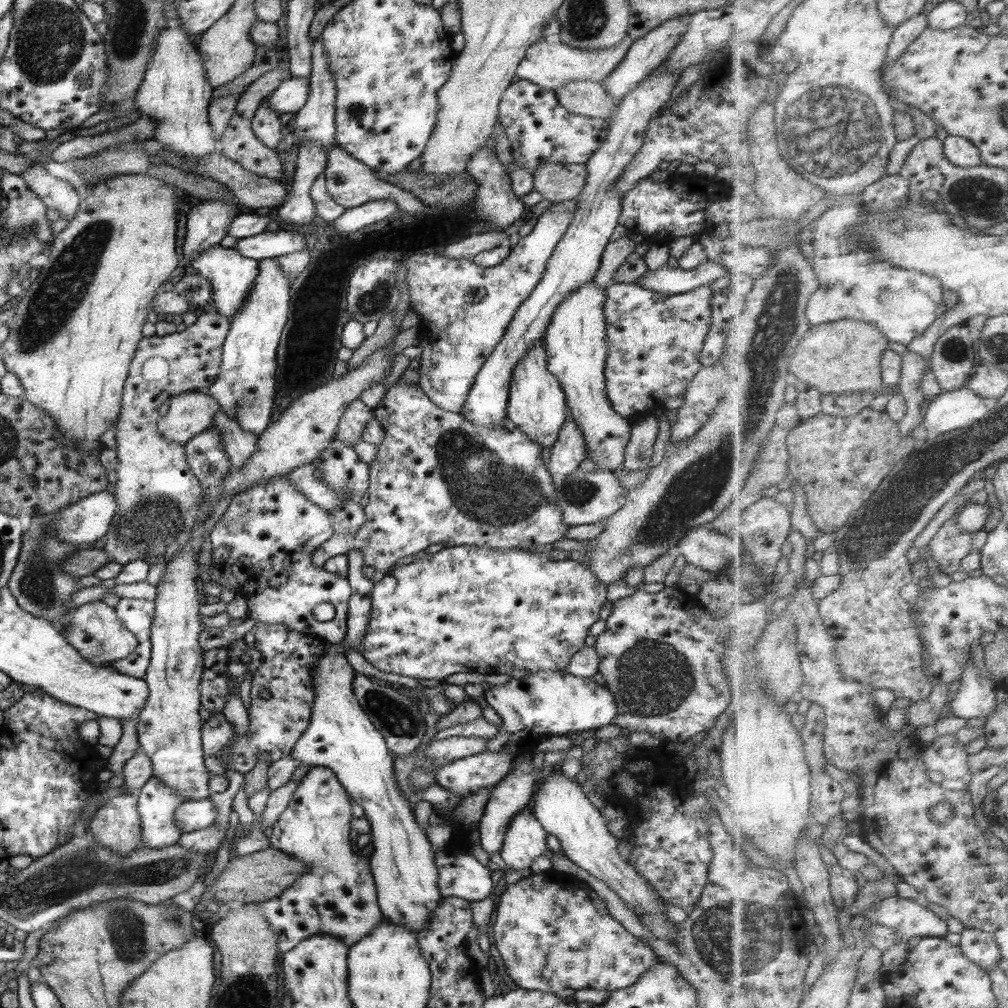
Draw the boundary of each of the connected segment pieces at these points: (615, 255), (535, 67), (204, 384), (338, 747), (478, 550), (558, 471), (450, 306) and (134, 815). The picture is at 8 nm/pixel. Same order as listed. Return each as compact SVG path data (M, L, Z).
M627 234L614 242L608 243L604 253L602 253L601 264L596 272L594 281L600 285L600 288L607 288L612 285L616 270L622 265L634 252L636 242L630 234Z
M626 34L626 38L620 40L620 44L610 49L582 50L582 48L572 48L556 39L542 39L528 47L526 56L518 65L516 75L520 79L554 92L570 81L586 80L601 83L624 60L632 43L632 38Z
M200 309L197 311L197 321L192 325L187 326L185 330L175 333L171 333L165 336L153 335L149 337L142 337L142 340L138 343L136 352L134 353L134 357L132 357L132 363L130 363L130 370L128 371L128 377L126 377L126 383L124 383L124 394L122 395L121 402L121 410L120 410L120 418L118 418L118 422L116 422L116 454L118 457L118 466L115 468L117 480L114 485L114 492L116 494L116 500L118 500L118 513L114 514L114 519L112 519L112 525L110 525L110 529L108 529L108 533L104 535L104 540L106 540L106 544L104 544L104 552L110 556L110 560L112 562L118 562L118 564L128 564L128 562L134 562L134 560L144 560L144 562L148 562L150 567L154 564L162 564L164 569L166 566L172 562L172 558L176 558L176 555L182 548L184 548L184 544L186 542L190 542L190 536L192 536L192 528L194 528L194 524L198 522L198 516L200 514L204 514L206 510L212 511L212 509L208 507L204 507L204 500L206 500L206 495L204 495L204 487L202 487L202 483L196 478L196 475L191 471L191 468L188 466L186 462L186 452L185 448L182 444L178 444L178 442L172 442L172 440L166 440L160 432L158 432L158 419L161 417L158 408L162 405L162 403L170 400L170 397L188 392L188 391L202 391L206 390L206 388L212 385L214 379L218 377L220 374L220 361L222 361L222 345L224 344L224 339L229 331L229 320L228 318L224 318L224 316L220 316L218 312L215 312L211 309Z
M327 644L322 655L311 666L311 688L314 691L310 722L304 734L299 738L290 756L300 765L324 766L330 768L342 783L347 794L356 804L364 809L364 817L370 821L370 842L373 852L369 856L369 867L375 880L377 903L386 920L398 926L412 928L416 934L424 930L434 916L434 910L442 902L442 893L438 887L438 869L434 862L434 851L426 833L416 822L413 807L402 796L394 778L394 754L387 748L384 736L378 727L370 721L366 711L356 699L353 691L353 681L358 675L346 658L346 648L343 644Z
M450 546L448 548L434 548L426 552L420 559L400 566L393 567L385 573L384 577L374 583L372 589L372 604L370 619L366 633L362 636L358 652L373 664L378 670L385 673L394 673L413 679L439 680L445 679L460 672L480 673L483 675L506 674L509 675L514 669L524 669L536 672L538 670L565 670L570 658L579 652L585 645L585 639L589 636L591 626L599 619L599 612L604 607L607 586L602 584L594 572L583 563L571 559L555 560L544 553L527 552L522 548L488 548L488 546Z
M567 410L567 420L558 434L558 440L552 446L552 451L548 460L545 462L545 468L550 472L553 478L572 474L581 465L581 462L586 458L586 442L582 438L582 430L578 428L578 424L569 416Z
M575 197L561 203L561 210L547 210L540 216L533 230L520 238L516 247L509 251L508 258L498 266L483 268L464 258L448 258L440 254L414 254L406 258L406 283L410 295L410 308L419 318L419 346L422 348L418 385L426 396L443 410L460 411L466 402L466 396L474 384L474 378L480 372L486 359L494 351L494 347L502 340L506 327L518 307L530 297L536 285L540 283L542 274L550 255L560 242L572 218L576 215L579 198Z
M120 793L110 797L104 806L93 813L87 832L100 845L112 849L118 855L128 855L130 851L144 847L137 793Z

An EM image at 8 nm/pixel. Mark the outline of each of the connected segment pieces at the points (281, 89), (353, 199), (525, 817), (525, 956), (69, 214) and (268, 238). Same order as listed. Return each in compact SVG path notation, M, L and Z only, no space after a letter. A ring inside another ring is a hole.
M288 78L268 97L268 106L282 114L284 112L298 112L308 100L308 78Z
M336 140L335 146L327 155L327 166L323 174L325 175L328 193L344 209L354 209L373 201L391 201L408 214L428 214L428 212L436 214L432 208L424 205L410 192L399 188L394 183L385 181L378 172L372 171L372 168L368 166L363 166L356 158L347 154L345 150L340 149Z
M532 804L524 805L522 809L510 819L506 833L504 833L504 842L499 854L502 860L506 862L510 869L522 870L522 868L530 868L535 858L544 855L547 846L547 836L549 832L544 830L542 823L534 816L532 812Z
M553 868L541 872L533 873L529 877L524 877L515 884L504 885L501 890L499 900L495 904L496 920L494 920L494 944L499 950L503 958L506 971L509 976L514 980L520 988L526 990L539 990L543 993L557 994L563 988L573 988L575 991L578 989L594 989L594 990L620 990L627 986L632 986L634 982L638 982L638 978L650 970L652 966L658 964L659 956L650 948L650 946L644 944L642 939L634 936L630 931L626 930L622 923L614 919L606 907L606 902L597 894L594 889L588 883L580 880L574 875L568 875L566 873L560 873Z
M38 163L28 166L20 174L26 185L44 202L48 209L56 209L61 218L71 221L80 207L80 196L67 181L51 176Z
M279 228L238 239L238 243L233 248L246 258L262 261L262 258L277 258L306 249L306 238L300 230Z

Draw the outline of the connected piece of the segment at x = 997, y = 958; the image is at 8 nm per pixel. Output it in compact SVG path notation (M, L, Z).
M965 927L960 945L970 960L977 962L988 972L994 971L1003 958L997 936L978 928Z

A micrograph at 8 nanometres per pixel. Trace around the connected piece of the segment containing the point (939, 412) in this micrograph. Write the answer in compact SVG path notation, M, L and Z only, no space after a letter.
M970 387L945 391L930 403L923 424L933 435L946 434L986 418L999 402L1000 399L980 396Z

